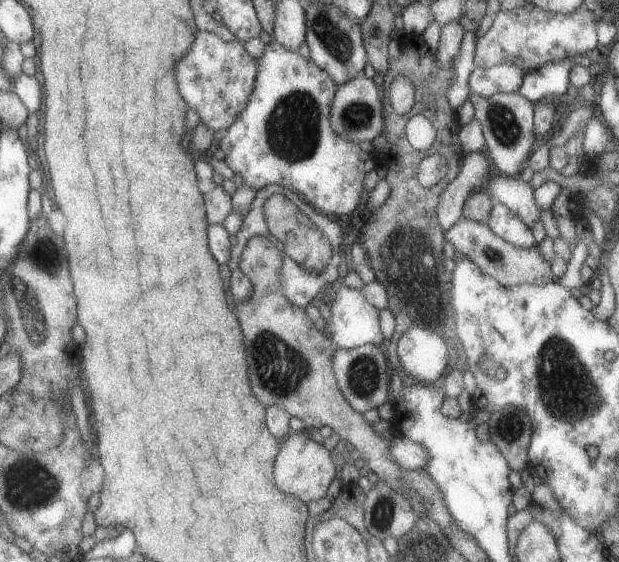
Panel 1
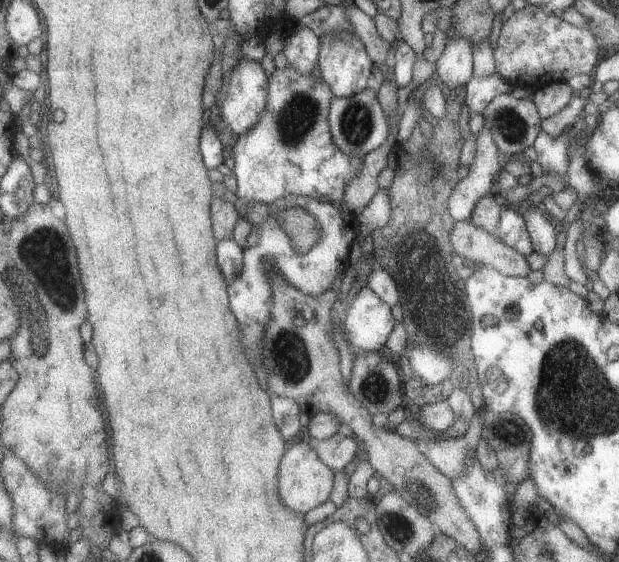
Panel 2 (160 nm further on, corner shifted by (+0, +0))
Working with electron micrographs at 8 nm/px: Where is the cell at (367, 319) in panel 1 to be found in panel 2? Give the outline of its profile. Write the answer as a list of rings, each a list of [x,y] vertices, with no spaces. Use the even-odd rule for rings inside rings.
[[[363,287],[353,300],[342,327],[345,340],[357,351],[383,352],[398,323],[391,307],[371,287]]]

